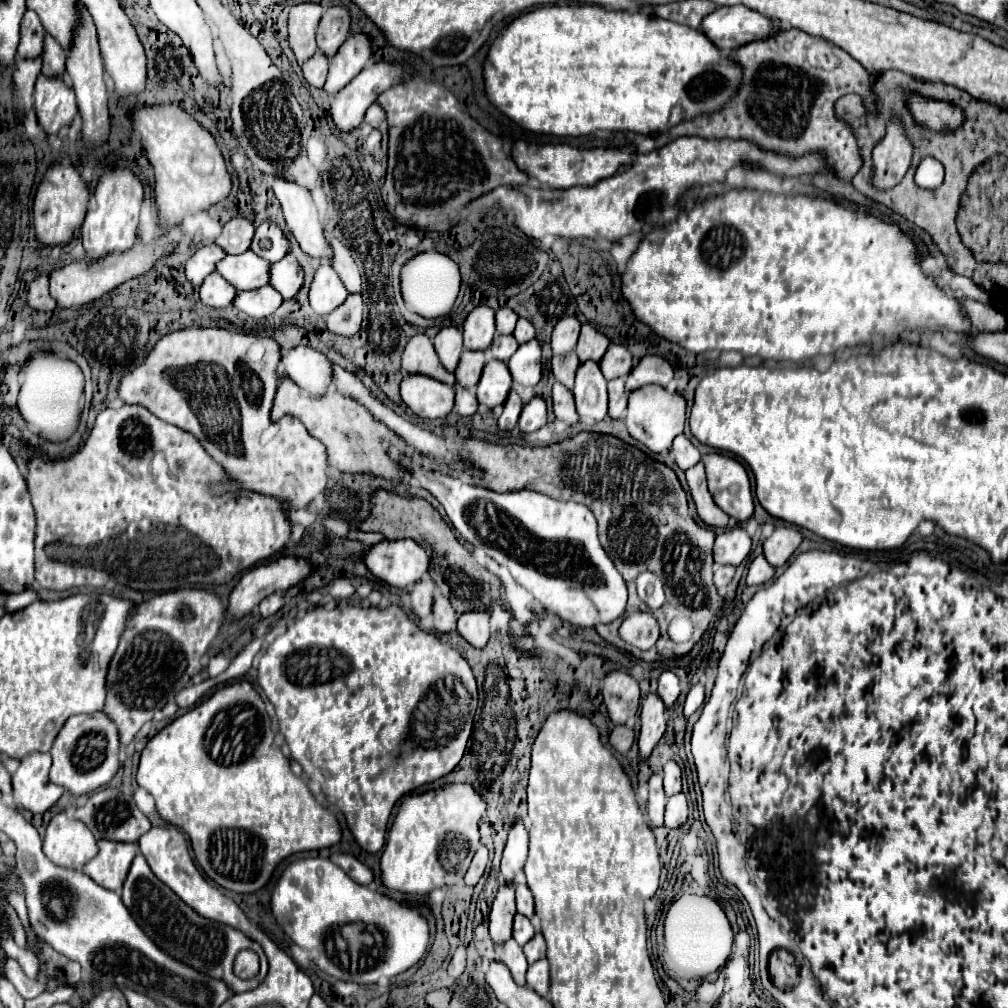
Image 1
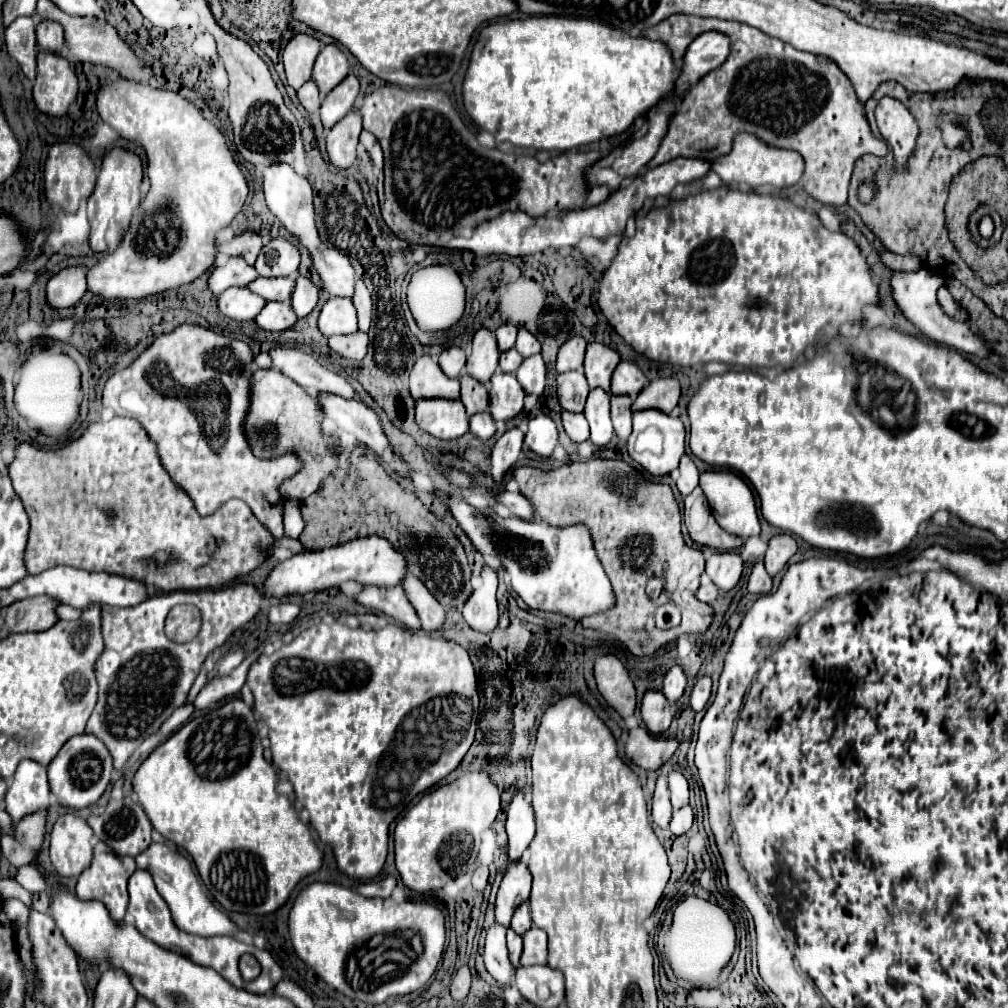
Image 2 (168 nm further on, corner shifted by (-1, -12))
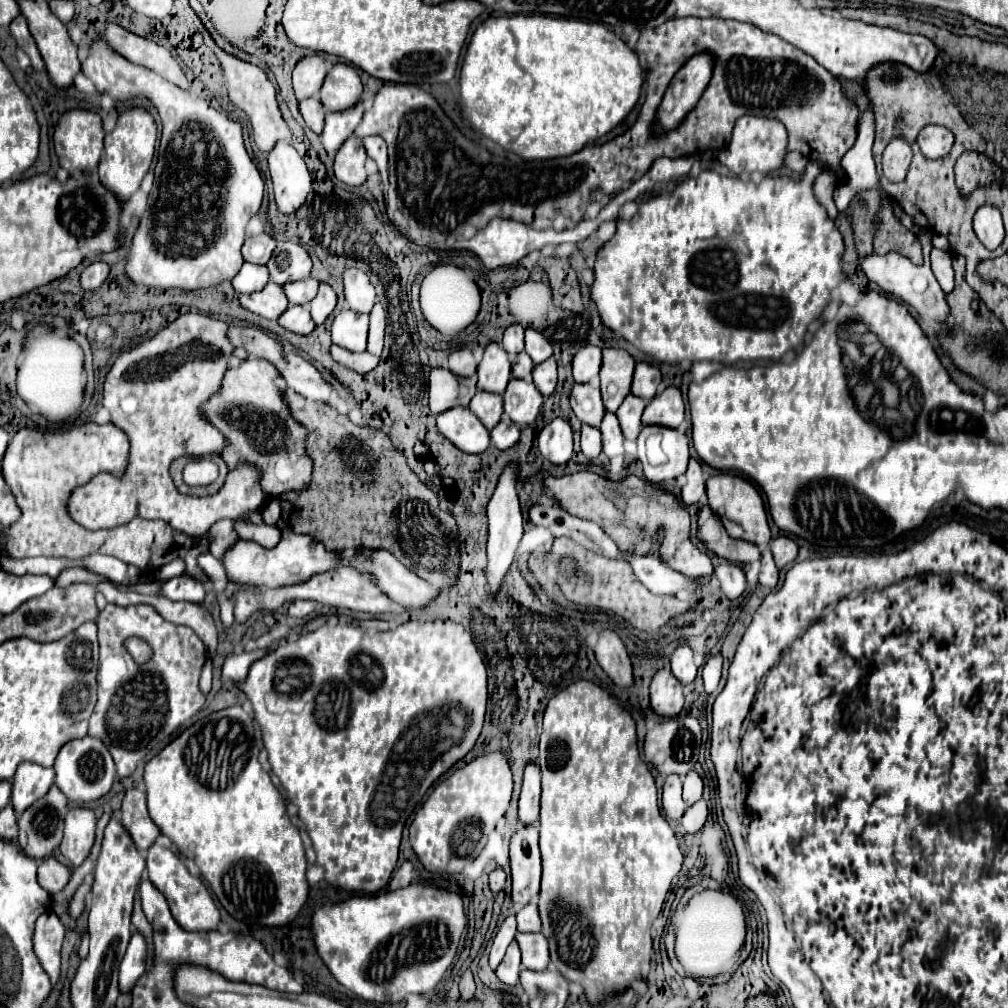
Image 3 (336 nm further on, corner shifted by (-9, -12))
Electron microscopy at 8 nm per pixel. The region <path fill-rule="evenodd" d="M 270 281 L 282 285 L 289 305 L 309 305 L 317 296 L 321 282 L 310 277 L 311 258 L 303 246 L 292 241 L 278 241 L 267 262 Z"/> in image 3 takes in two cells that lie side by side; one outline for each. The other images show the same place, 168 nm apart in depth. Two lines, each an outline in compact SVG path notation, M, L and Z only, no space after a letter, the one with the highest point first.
M278 241L266 265L270 281L279 285L306 280L313 267L307 250L292 241Z
M309 277L306 280L282 284L282 287L289 305L309 305L313 297L317 296L320 285L321 282Z

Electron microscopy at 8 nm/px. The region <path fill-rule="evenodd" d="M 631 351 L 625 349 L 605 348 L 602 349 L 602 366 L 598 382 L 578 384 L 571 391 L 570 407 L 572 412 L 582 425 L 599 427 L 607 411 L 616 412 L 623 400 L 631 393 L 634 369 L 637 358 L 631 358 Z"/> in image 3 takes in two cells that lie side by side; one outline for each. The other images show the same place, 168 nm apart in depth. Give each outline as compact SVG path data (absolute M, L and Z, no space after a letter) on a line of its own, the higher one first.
M602 349L603 360L598 382L605 409L609 412L616 412L623 400L631 393L634 369L637 363L637 358L633 360L633 358L631 358L631 353L633 352L625 351L625 349Z
M599 382L576 383L571 391L570 407L582 425L599 427L608 411L602 400Z

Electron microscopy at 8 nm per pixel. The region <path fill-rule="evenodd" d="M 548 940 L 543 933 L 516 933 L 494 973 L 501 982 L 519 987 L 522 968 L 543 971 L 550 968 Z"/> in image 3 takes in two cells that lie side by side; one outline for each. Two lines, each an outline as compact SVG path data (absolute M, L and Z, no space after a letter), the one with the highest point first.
M516 933L515 939L521 951L522 968L543 971L550 968L548 940L543 933Z
M513 941L509 944L505 957L501 960L497 969L494 970L494 973L501 982L517 988L520 985L519 975L521 969L521 951L516 941Z

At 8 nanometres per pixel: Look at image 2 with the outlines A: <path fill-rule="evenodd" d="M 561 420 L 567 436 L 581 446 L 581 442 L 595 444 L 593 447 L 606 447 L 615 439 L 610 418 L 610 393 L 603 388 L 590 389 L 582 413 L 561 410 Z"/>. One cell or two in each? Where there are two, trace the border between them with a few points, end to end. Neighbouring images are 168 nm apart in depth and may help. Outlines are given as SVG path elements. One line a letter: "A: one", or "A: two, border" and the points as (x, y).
A: two, border (582, 413), (589, 426), (589, 441)

